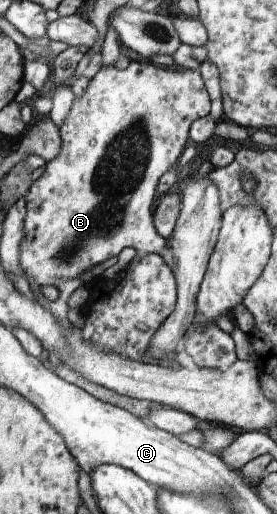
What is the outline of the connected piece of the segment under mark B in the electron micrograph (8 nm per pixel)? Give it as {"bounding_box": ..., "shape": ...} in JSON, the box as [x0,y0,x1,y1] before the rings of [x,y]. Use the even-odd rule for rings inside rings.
{"bounding_box":[20,60,211,288],"shape":[[[151,60],[131,61],[125,69],[117,69],[113,65],[101,67],[97,74],[88,81],[85,92],[81,96],[74,97],[69,113],[58,128],[62,140],[59,154],[53,160],[46,162],[45,171],[37,181],[31,181],[28,192],[25,194],[25,234],[20,248],[21,274],[25,278],[29,277],[35,280],[41,288],[45,285],[57,286],[61,281],[79,278],[81,274],[87,272],[93,266],[97,266],[97,264],[110,264],[123,248],[129,248],[129,246],[136,250],[133,261],[144,254],[157,253],[163,257],[163,260],[173,270],[175,261],[172,248],[166,245],[166,239],[155,230],[153,196],[155,196],[155,191],[158,188],[159,179],[177,162],[177,158],[181,156],[183,150],[190,143],[191,125],[196,120],[209,115],[209,112],[211,112],[211,98],[199,69],[169,70],[169,68],[155,64]]]}

